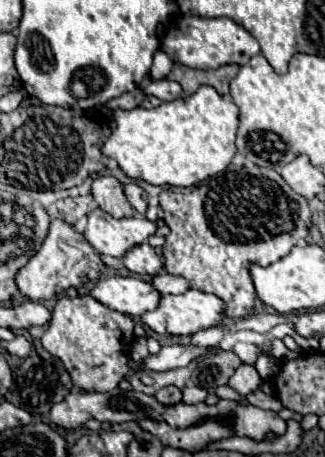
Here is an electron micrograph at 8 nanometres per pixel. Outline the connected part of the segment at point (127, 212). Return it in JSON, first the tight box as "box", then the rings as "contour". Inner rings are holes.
{"box":[92,177,134,217],"contour":[[[98,177],[92,183],[92,197],[100,209],[110,213],[112,217],[134,217],[134,207],[128,203],[122,183],[116,177]]]}

